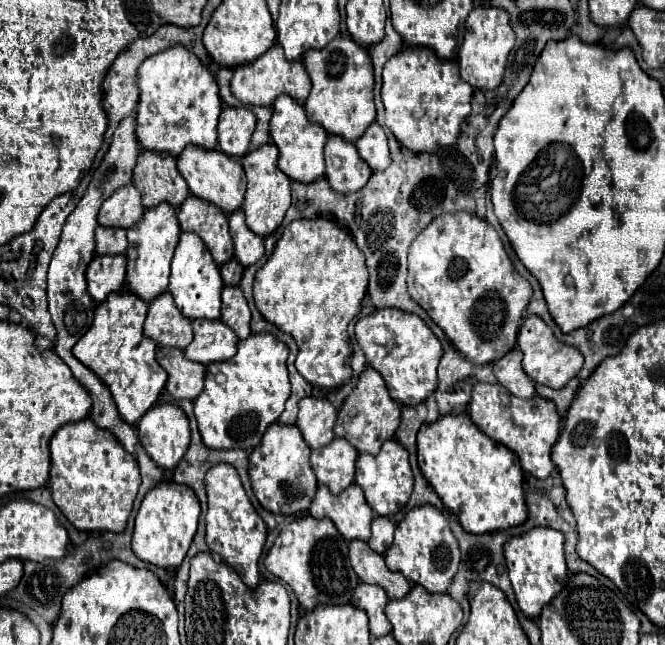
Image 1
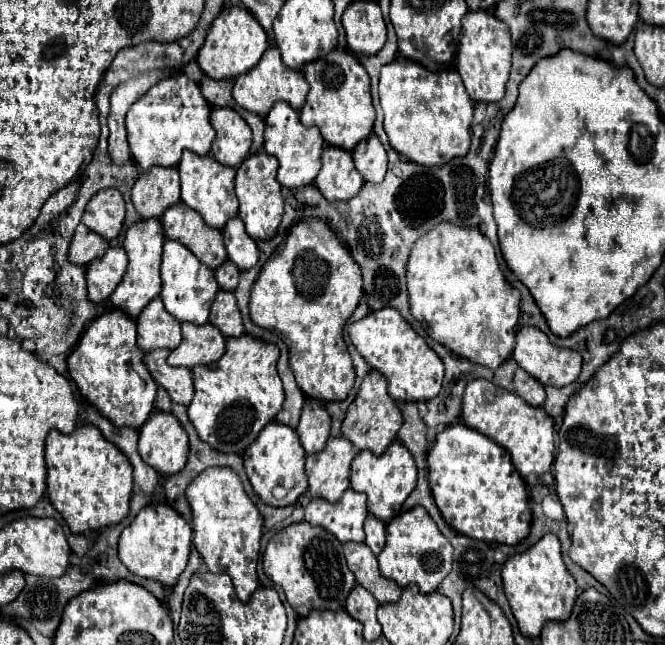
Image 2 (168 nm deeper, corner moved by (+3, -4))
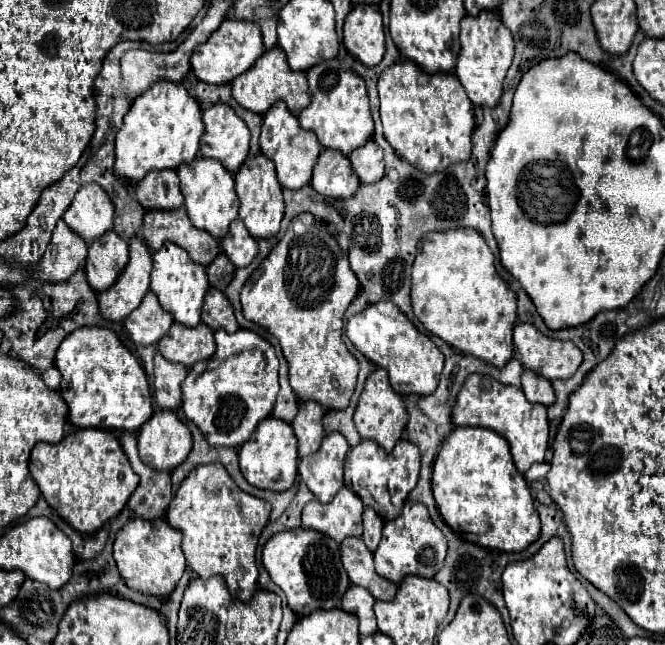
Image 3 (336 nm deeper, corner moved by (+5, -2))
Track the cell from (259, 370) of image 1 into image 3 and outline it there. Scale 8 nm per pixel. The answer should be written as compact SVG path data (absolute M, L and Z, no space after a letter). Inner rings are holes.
M243 328L233 334L217 330L215 344L215 354L191 366L183 380L183 410L185 416L205 434L211 446L239 448L249 440L255 426L273 410L279 392L279 360L267 340Z

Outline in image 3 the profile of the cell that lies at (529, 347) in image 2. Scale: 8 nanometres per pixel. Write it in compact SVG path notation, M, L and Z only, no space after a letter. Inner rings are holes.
M517 324L513 342L523 368L533 370L547 380L571 378L581 364L579 348L569 340L553 340L541 334L533 324Z

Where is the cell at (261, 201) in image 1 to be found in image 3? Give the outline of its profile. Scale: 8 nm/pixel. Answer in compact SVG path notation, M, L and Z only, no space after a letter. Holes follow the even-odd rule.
M263 154L249 156L235 174L235 192L239 196L239 218L245 222L253 238L271 238L279 232L283 218L283 196L281 184L275 178L275 166Z

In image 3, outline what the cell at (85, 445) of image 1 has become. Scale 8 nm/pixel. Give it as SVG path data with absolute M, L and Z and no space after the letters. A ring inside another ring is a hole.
M81 428L75 434L65 436L59 444L37 444L31 450L29 472L49 506L81 534L95 534L109 518L117 516L139 484L139 476L129 466L129 460L121 448L117 434L103 428Z

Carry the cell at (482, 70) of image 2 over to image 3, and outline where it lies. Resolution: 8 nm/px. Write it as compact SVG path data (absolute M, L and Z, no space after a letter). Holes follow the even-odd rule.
M485 10L475 18L465 16L461 20L461 52L459 62L455 66L455 75L461 80L469 100L475 106L495 108L499 104L503 94L503 80L513 60L513 48L513 36L495 12Z

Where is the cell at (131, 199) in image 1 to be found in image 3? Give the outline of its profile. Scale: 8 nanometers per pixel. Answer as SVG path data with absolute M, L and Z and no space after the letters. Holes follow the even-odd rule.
M85 184L65 210L63 220L89 244L113 228L113 202L99 184Z

